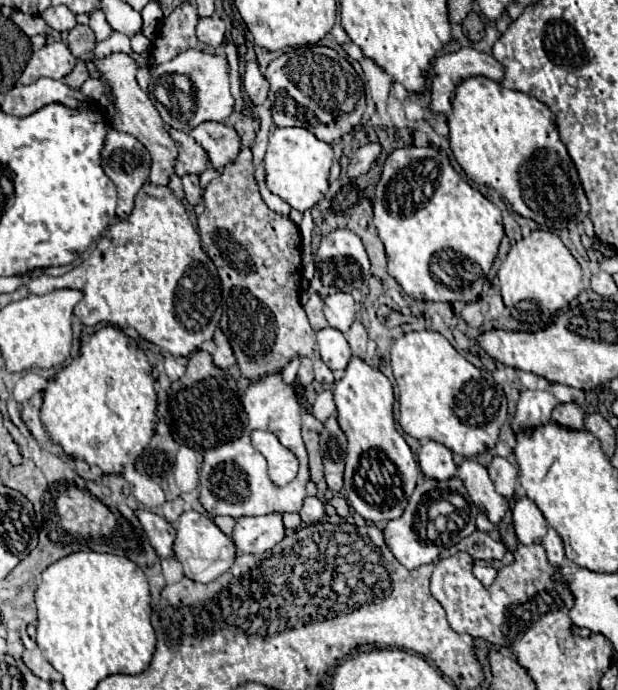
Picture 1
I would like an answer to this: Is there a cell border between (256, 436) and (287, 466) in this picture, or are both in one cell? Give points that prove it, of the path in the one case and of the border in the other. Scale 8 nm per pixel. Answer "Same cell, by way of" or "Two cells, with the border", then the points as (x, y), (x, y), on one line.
Same cell, by way of (273, 446)

